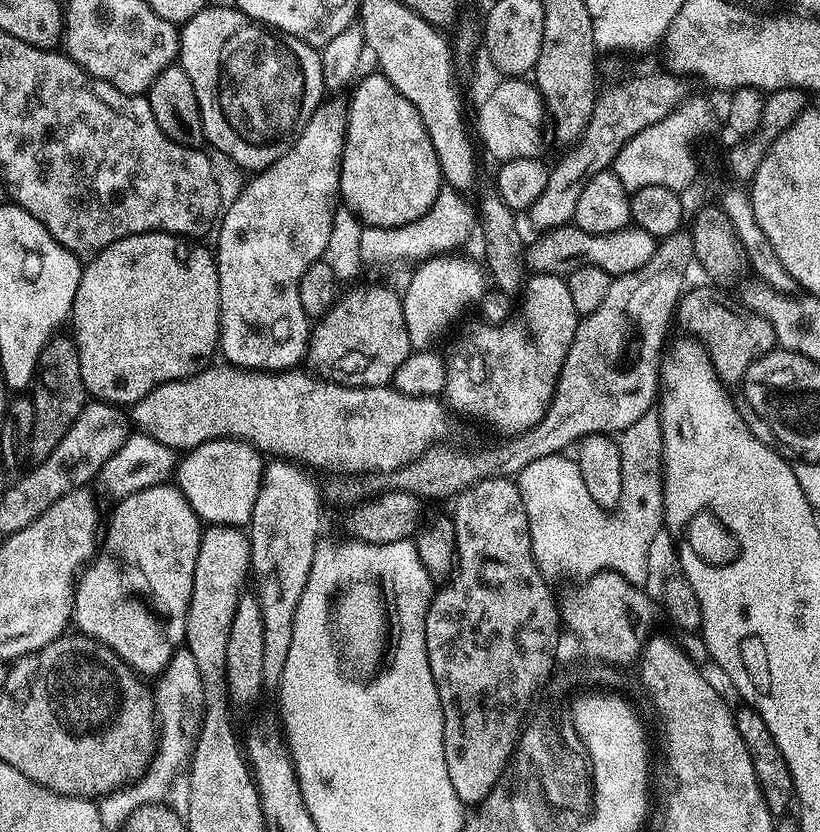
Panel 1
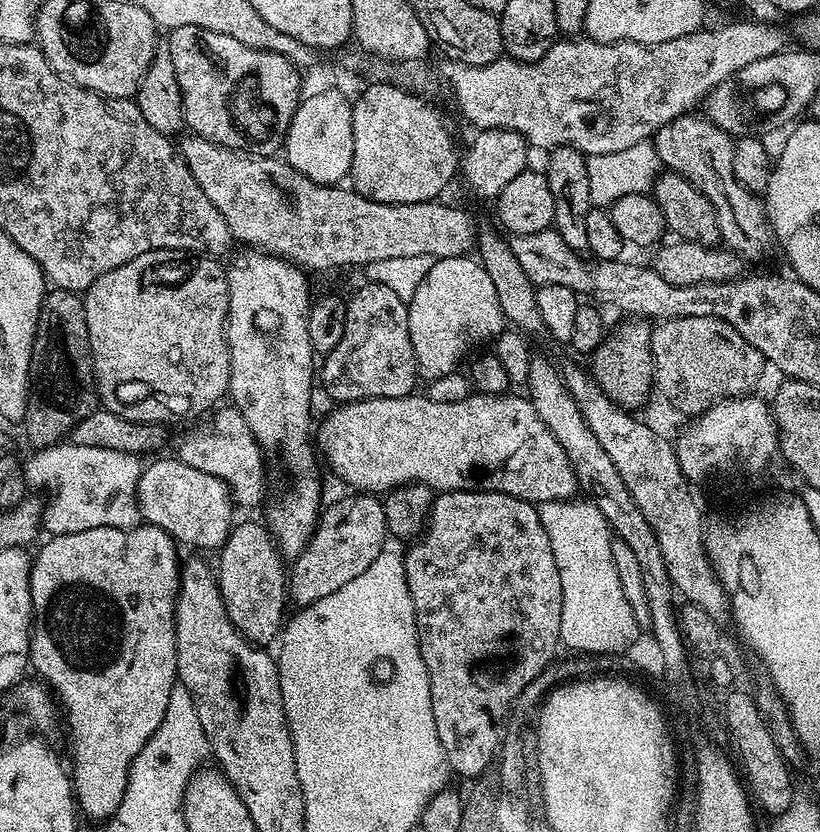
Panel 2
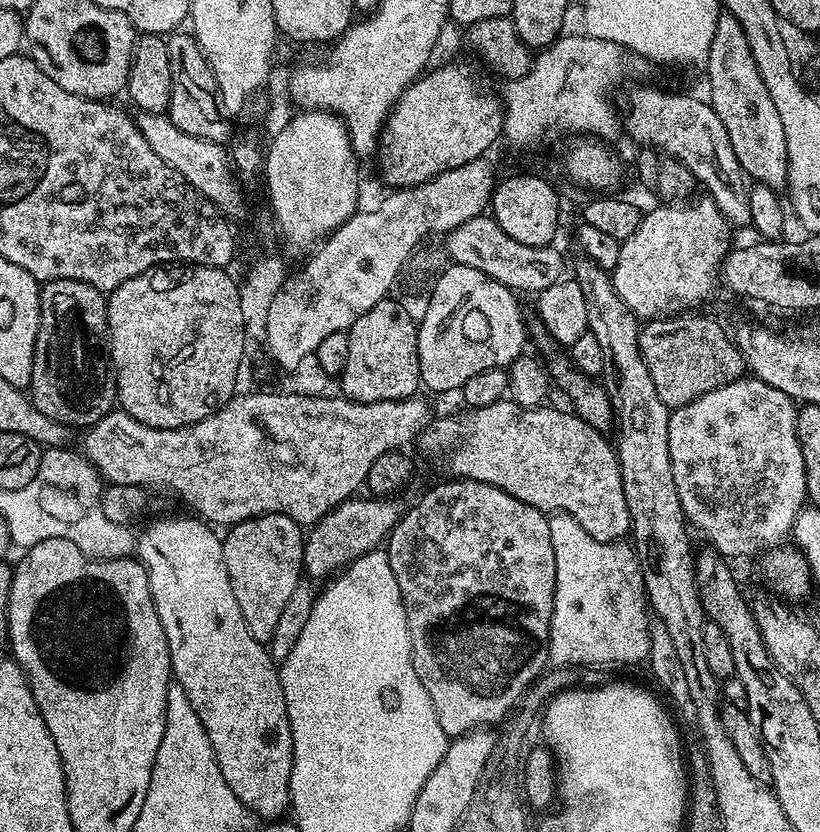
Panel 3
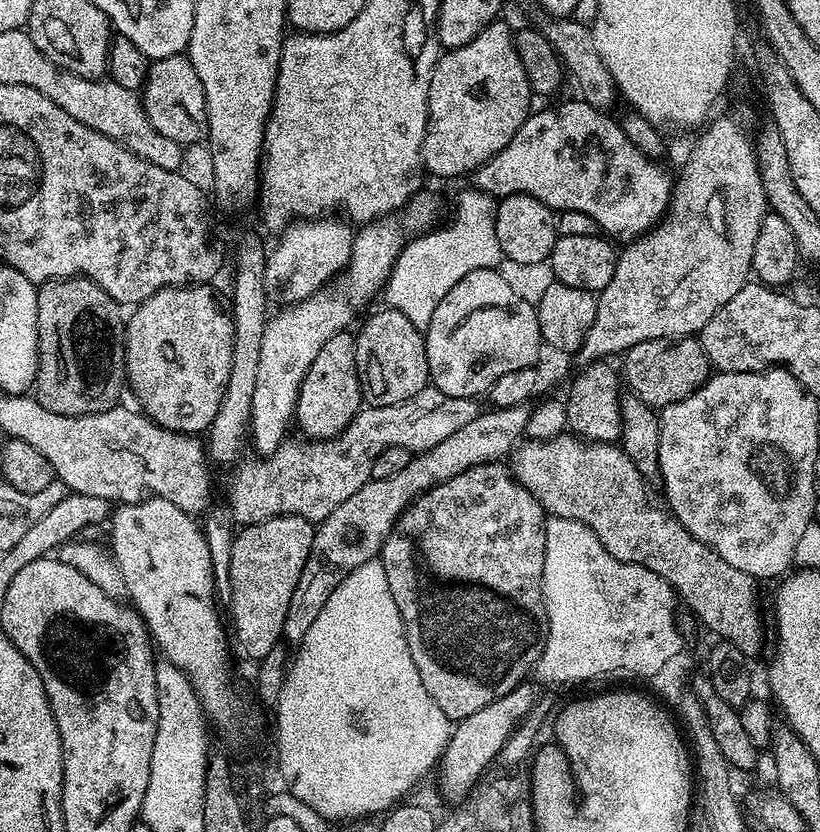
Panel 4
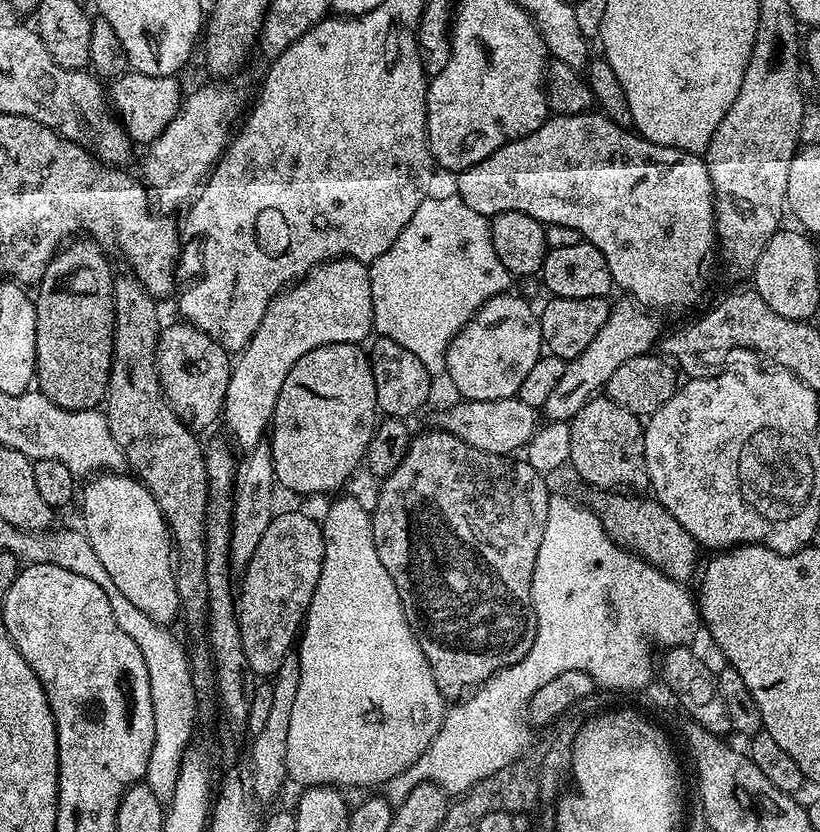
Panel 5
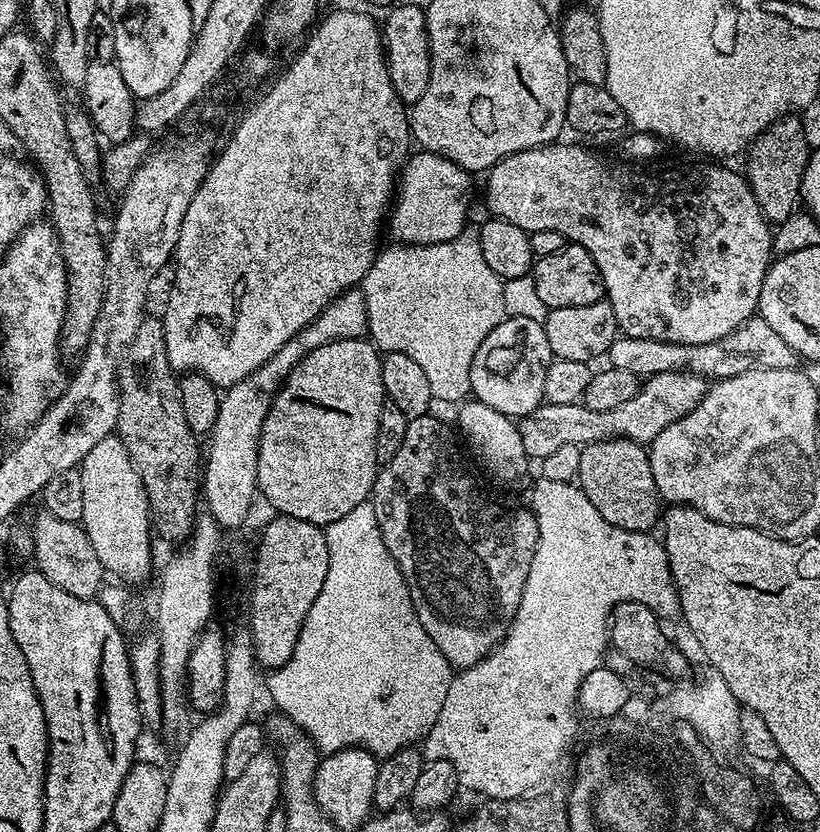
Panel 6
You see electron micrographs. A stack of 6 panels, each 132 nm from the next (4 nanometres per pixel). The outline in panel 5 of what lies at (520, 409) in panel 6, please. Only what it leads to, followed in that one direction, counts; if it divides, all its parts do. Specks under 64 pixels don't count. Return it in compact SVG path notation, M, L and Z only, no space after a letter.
M523 295L489 298L448 344L445 369L465 400L501 400L516 396L542 355L540 322Z

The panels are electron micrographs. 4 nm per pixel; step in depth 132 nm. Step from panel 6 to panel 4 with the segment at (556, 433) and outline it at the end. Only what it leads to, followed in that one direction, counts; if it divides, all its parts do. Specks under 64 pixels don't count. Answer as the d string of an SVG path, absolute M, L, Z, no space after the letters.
M429 386L414 394L414 398L406 398L406 402L398 402L394 406L361 407L355 418L331 440L285 439L273 452L267 453L263 458L256 458L260 460L246 461L233 474L232 481L228 484L227 511L240 526L257 524L275 516L301 516L313 522L322 521L334 514L334 510L338 510L338 506L342 506L342 502L346 502L350 494L362 490L365 482L372 479L374 458L378 458L382 450L390 450L390 446L406 446L406 450L414 454L430 450L438 446L438 442L450 438L450 434L462 430L466 422L474 422L474 418L482 411L481 405L476 404L479 403L473 398L454 398Z

